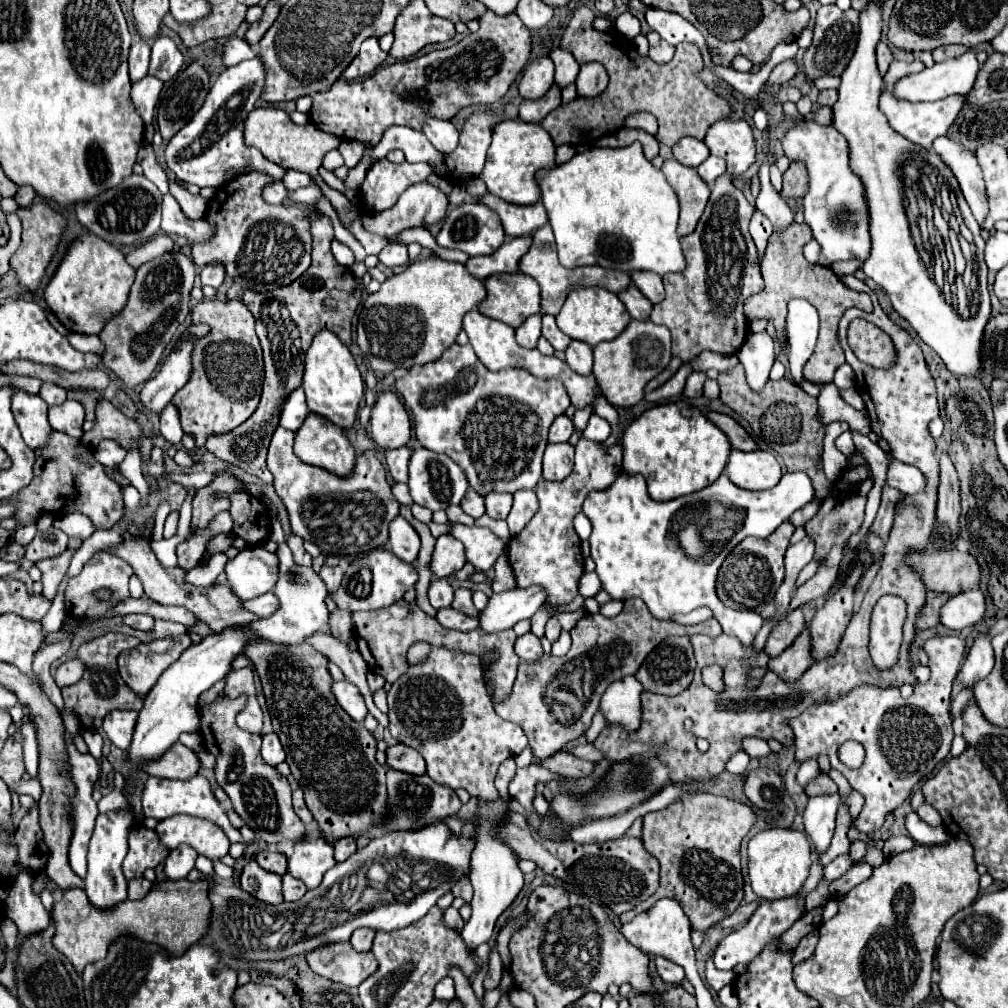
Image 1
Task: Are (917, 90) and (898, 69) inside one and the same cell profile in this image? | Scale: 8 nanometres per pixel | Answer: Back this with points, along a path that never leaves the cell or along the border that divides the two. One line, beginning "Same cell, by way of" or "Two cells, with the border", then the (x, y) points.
Two cells, with the border (925, 68), (919, 73), (900, 79), (895, 86), (895, 96), (913, 102), (937, 101), (957, 94), (966, 96)

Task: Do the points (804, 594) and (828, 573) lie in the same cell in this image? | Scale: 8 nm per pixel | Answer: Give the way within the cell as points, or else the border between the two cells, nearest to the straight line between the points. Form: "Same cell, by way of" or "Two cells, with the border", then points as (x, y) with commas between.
Same cell, by way of (814, 580)

